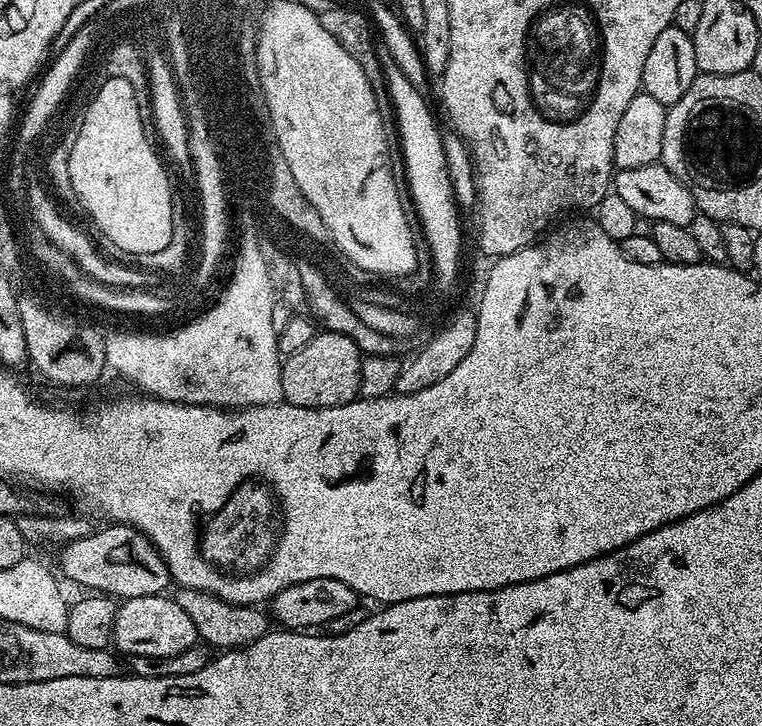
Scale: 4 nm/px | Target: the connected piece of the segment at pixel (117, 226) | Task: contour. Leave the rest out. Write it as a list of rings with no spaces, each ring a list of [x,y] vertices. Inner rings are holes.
[[[123,82],[102,89],[100,100],[88,112],[88,124],[80,132],[80,144],[74,149],[80,168],[76,180],[84,188],[86,198],[92,200],[97,233],[132,256],[152,258],[170,242],[174,191],[168,185],[161,153],[152,149],[144,133],[140,104],[132,88]]]

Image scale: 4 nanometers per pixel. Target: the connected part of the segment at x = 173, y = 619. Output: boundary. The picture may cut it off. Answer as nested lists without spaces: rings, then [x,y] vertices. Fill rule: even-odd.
[[[161,594],[123,601],[116,610],[111,643],[115,651],[125,657],[146,654],[146,658],[166,658],[193,648],[198,643],[198,637],[194,622],[190,622],[186,610],[182,610],[171,595]]]

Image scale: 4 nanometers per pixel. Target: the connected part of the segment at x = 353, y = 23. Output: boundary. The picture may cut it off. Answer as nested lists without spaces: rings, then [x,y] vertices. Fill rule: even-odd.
[[[328,8],[325,12],[321,11],[319,13],[320,21],[322,22],[322,26],[326,26],[326,30],[330,30],[330,34],[334,34],[334,38],[342,45],[342,47],[352,55],[354,58],[354,62],[358,62],[358,66],[362,66],[362,74],[366,74],[366,78],[372,76],[372,81],[370,82],[370,88],[376,88],[374,94],[380,92],[380,95],[376,97],[376,101],[378,102],[378,110],[382,114],[382,122],[388,120],[388,144],[391,147],[388,149],[388,153],[390,154],[390,162],[392,165],[392,173],[394,174],[394,186],[398,190],[398,202],[402,202],[402,215],[406,217],[406,222],[410,225],[410,238],[414,242],[414,250],[416,251],[416,259],[419,261],[421,265],[428,266],[431,265],[431,254],[430,248],[427,246],[426,234],[423,232],[422,228],[422,220],[418,216],[418,209],[414,204],[414,198],[411,196],[411,190],[408,189],[408,180],[407,180],[407,172],[406,166],[403,164],[403,150],[402,150],[402,142],[399,138],[399,126],[396,121],[396,112],[394,102],[391,101],[391,96],[387,92],[387,80],[384,77],[383,66],[380,64],[378,58],[375,56],[375,46],[374,46],[374,28],[370,23],[369,17],[367,15],[364,16],[360,12],[355,12],[352,8]]]

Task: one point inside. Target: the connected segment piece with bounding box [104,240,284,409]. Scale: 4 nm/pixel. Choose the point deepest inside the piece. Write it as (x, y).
(228, 357)

